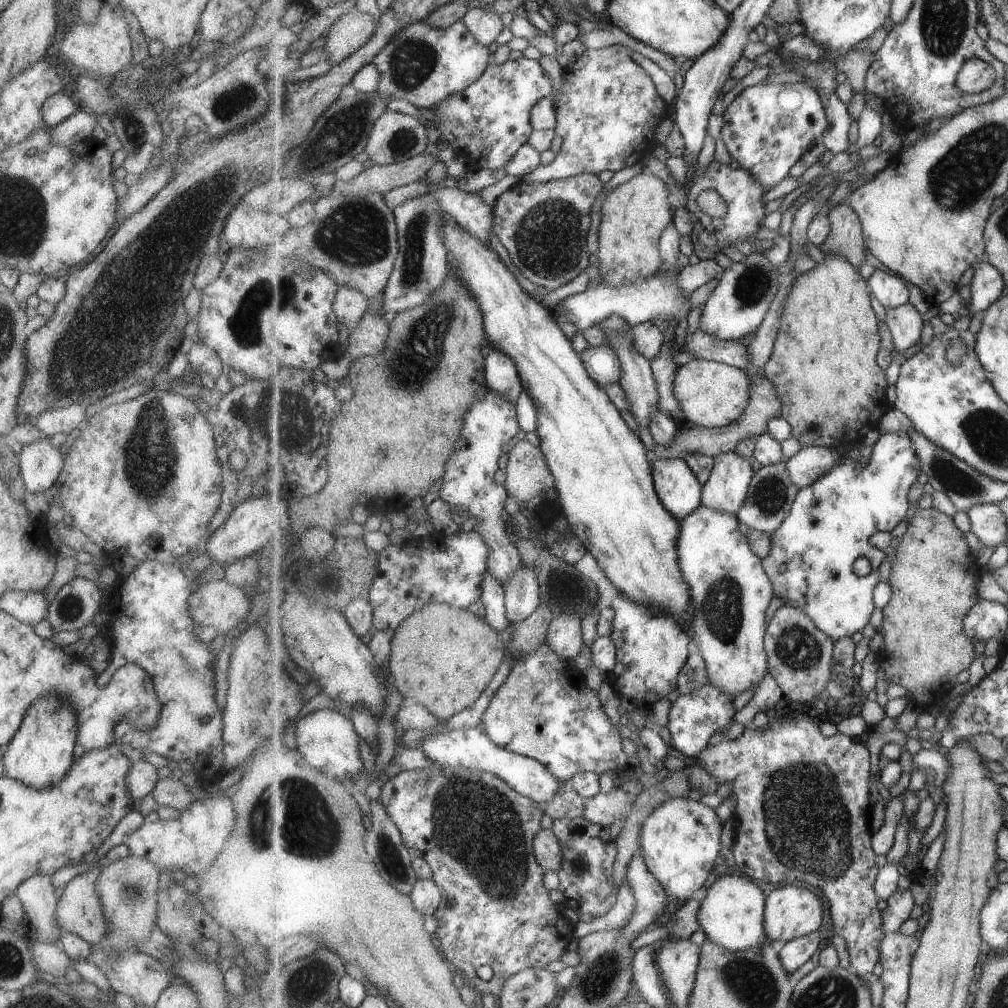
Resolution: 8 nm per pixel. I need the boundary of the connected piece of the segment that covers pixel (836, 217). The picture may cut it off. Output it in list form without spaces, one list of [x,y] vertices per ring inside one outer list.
[[[842,200],[827,215],[831,222],[831,234],[820,247],[821,251],[826,256],[843,256],[855,267],[861,268],[867,260],[867,254],[859,214],[853,210],[853,206],[847,204],[847,200]]]

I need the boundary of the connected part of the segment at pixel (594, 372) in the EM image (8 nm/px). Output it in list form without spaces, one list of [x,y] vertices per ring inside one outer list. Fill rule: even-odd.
[[[588,346],[581,354],[587,372],[603,388],[620,382],[622,366],[620,358],[611,346]]]

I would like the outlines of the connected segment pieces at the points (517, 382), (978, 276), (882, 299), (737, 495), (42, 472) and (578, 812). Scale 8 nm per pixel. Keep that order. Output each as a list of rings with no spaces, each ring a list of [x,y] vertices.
[[[492,346],[485,362],[486,386],[491,390],[499,390],[501,394],[507,394],[511,402],[518,402],[525,388],[515,364],[515,358],[505,354],[505,350]]]
[[[987,259],[975,264],[974,270],[972,282],[966,289],[970,317],[984,314],[991,304],[995,304],[1004,296],[1003,292],[1007,286],[1003,272]]]
[[[874,270],[869,279],[873,295],[886,311],[909,303],[909,286],[895,274],[885,270]]]
[[[737,450],[721,454],[715,459],[711,478],[702,490],[702,504],[738,515],[750,494],[754,476],[749,458],[743,458]]]
[[[40,434],[32,443],[21,446],[18,462],[25,490],[43,494],[47,489],[53,489],[63,459],[59,446],[53,446],[51,438],[45,434]]]
[[[563,781],[558,793],[550,802],[544,803],[546,815],[553,821],[563,818],[580,818],[585,812],[585,801],[573,789],[571,781]]]

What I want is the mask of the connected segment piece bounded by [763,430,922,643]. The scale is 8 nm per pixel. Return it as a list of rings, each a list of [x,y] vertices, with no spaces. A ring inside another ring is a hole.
[[[906,431],[881,433],[868,462],[856,462],[840,455],[831,472],[827,472],[811,486],[801,489],[792,512],[772,534],[771,556],[763,560],[763,566],[773,580],[775,593],[784,599],[785,605],[797,606],[811,616],[817,627],[835,643],[841,638],[851,638],[855,632],[861,632],[869,624],[876,608],[873,592],[882,581],[877,572],[886,558],[883,550],[871,546],[869,538],[876,532],[893,530],[899,522],[909,517],[915,507],[909,503],[909,490],[921,472],[919,454],[915,452],[913,440]],[[861,556],[866,557],[872,566],[872,573],[865,577],[857,576],[853,570],[857,558]],[[781,564],[787,566],[786,571],[779,572]]]

